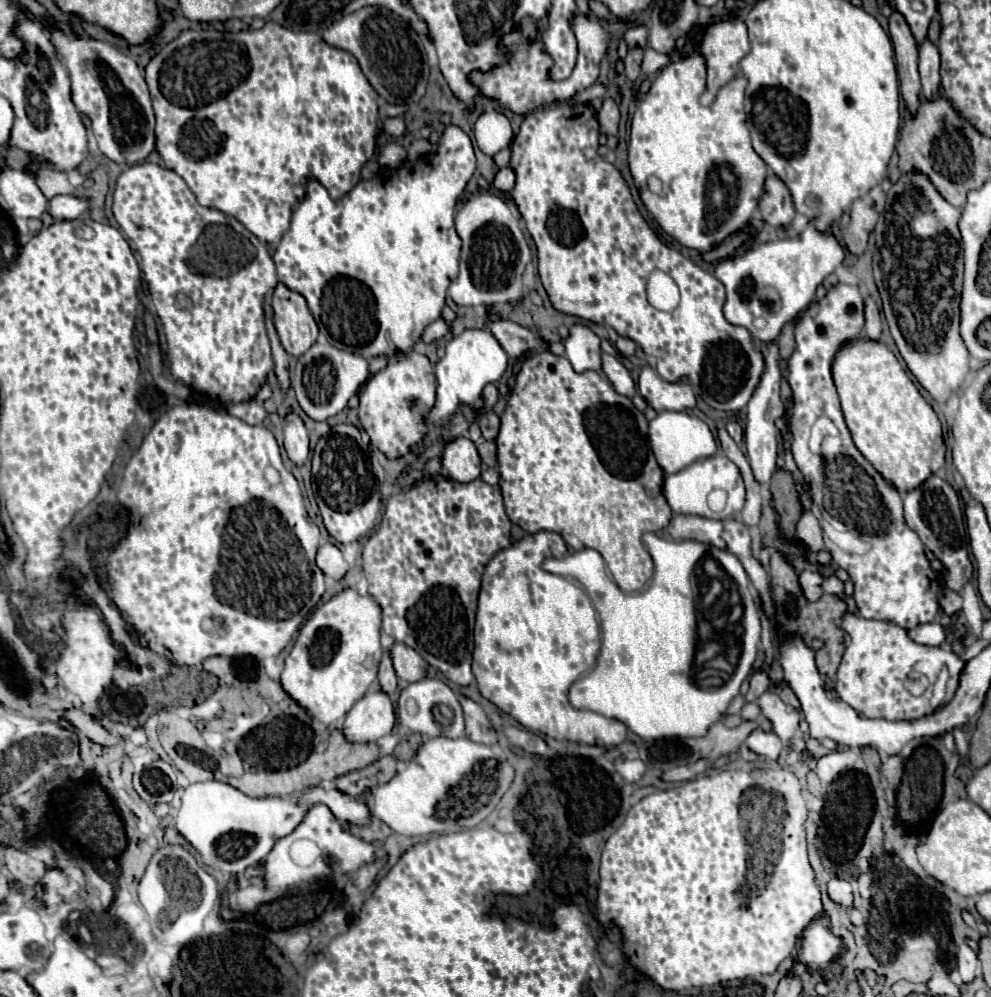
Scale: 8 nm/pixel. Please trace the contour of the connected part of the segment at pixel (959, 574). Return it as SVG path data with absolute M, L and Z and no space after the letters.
M931 476L931 480L923 484L923 488L917 488L915 492L907 492L903 496L903 504L905 504L907 526L919 534L921 542L947 568L947 576L945 576L947 588L961 592L961 588L973 580L973 564L969 558L969 540L963 524L963 514L959 508L957 492L949 486L949 482L941 480L939 476Z

